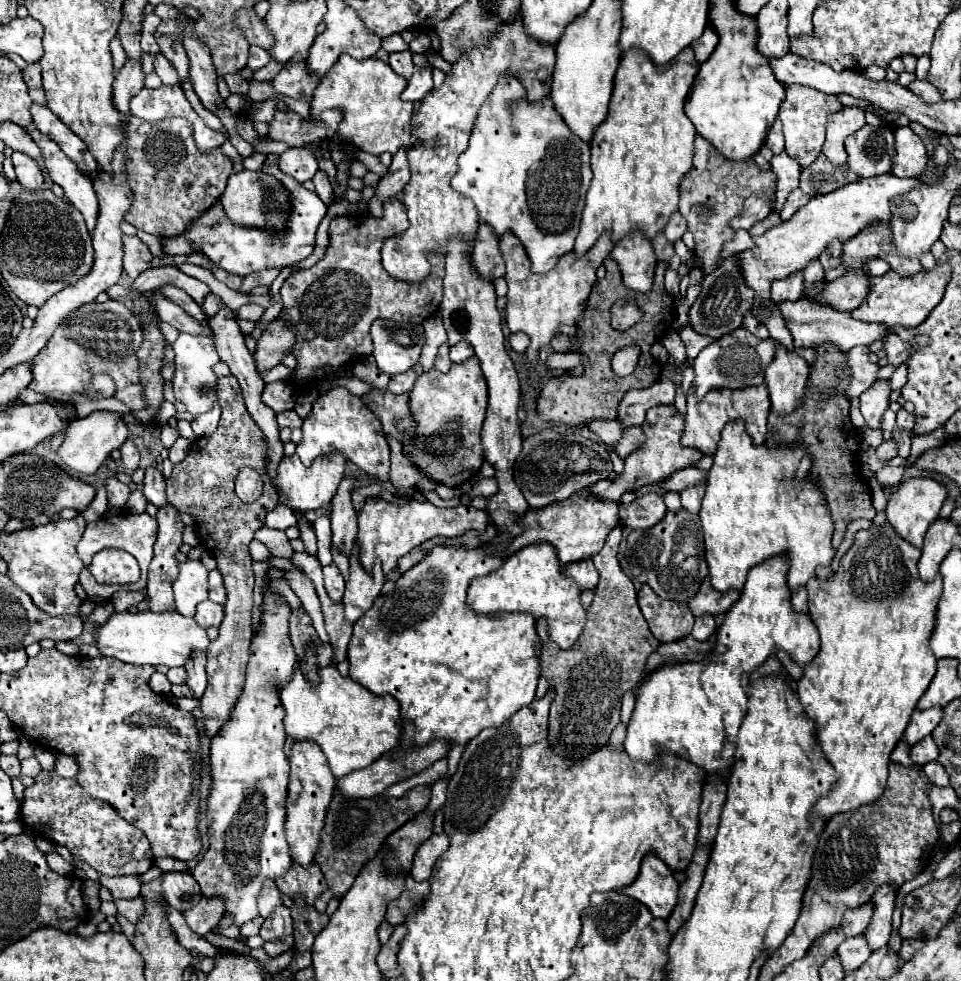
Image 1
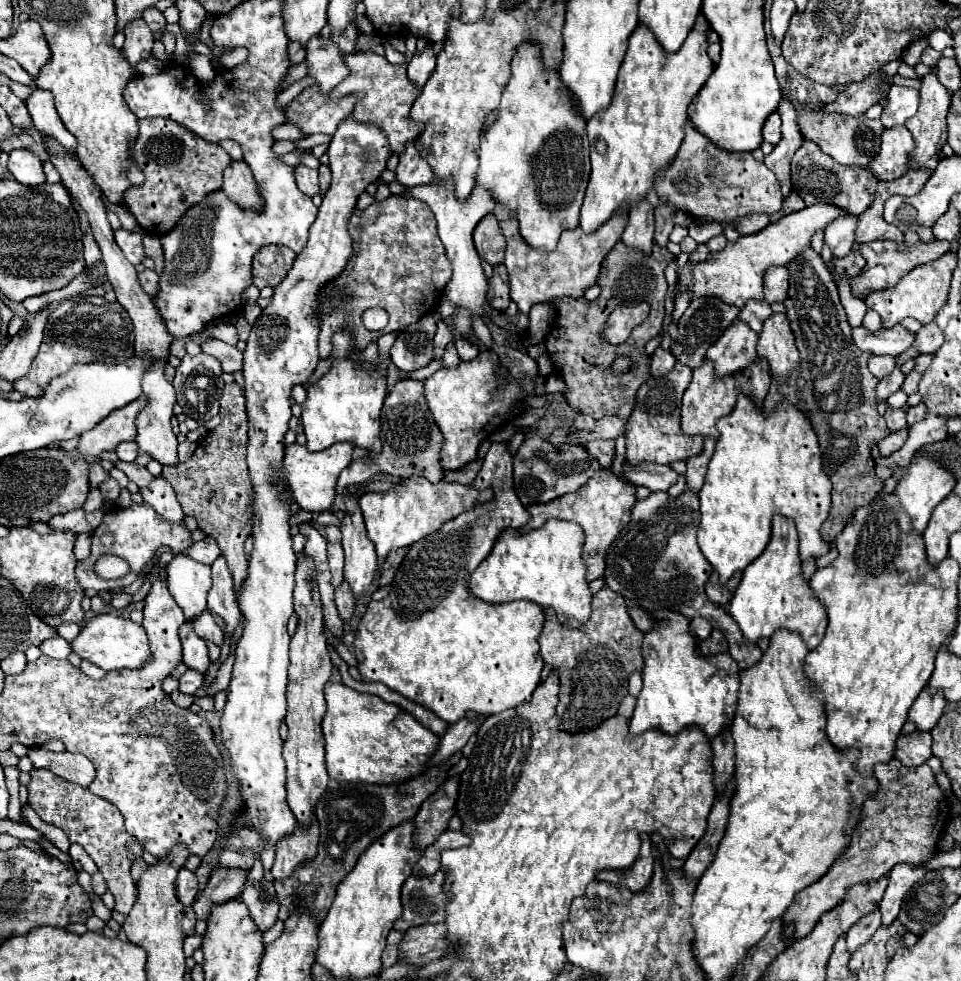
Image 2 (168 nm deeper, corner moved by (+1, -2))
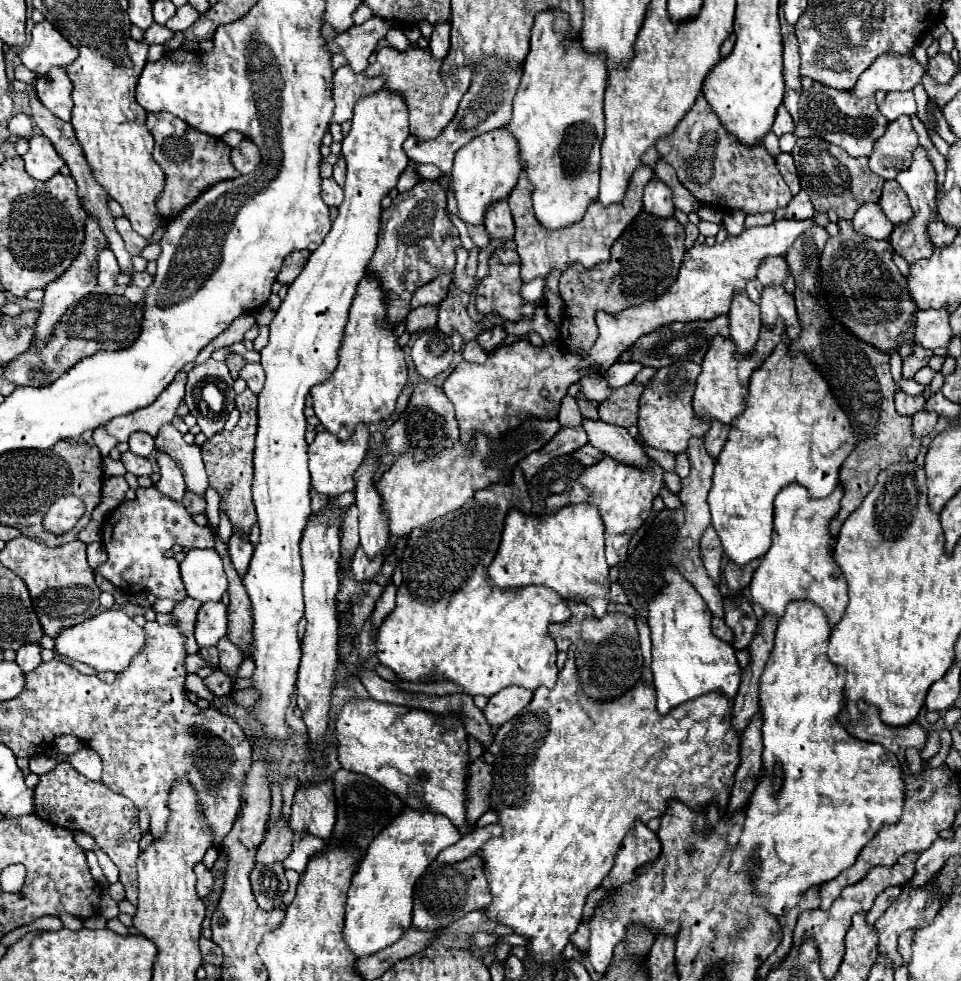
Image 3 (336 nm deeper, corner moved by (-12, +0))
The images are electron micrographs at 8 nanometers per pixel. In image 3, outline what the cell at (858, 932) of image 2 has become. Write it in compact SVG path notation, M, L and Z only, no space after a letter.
M896 886L896 888L886 888L886 890L874 900L872 910L868 910L868 924L874 924L880 916L884 916L886 908L898 898L898 894L900 894L900 886Z

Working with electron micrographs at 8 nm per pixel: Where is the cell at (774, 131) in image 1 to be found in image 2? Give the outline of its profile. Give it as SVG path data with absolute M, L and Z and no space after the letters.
M773 112L763 126L763 140L775 146L779 142L779 138L781 138L781 118L777 112Z

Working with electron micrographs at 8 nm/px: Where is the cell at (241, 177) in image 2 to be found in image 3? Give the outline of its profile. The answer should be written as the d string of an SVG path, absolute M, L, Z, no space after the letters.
M244 138L242 144L240 144L240 148L232 150L232 164L234 164L234 168L236 168L240 174L250 174L250 172L254 172L254 170L258 168L258 164L260 164L258 146L256 146L252 140Z

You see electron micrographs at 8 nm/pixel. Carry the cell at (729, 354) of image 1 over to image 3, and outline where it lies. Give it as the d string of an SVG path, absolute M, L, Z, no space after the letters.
M740 292L740 296L732 300L728 320L730 320L730 338L738 346L738 356L750 354L760 332L758 304L754 304L746 292Z

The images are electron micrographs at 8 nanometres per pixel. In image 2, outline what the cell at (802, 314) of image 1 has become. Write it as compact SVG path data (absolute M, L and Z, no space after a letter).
M897 324L889 330L877 330L877 332L857 326L851 330L851 334L853 334L853 342L857 344L859 350L865 350L871 354L889 354L889 356L897 356L903 350L907 350L915 338L901 324Z

